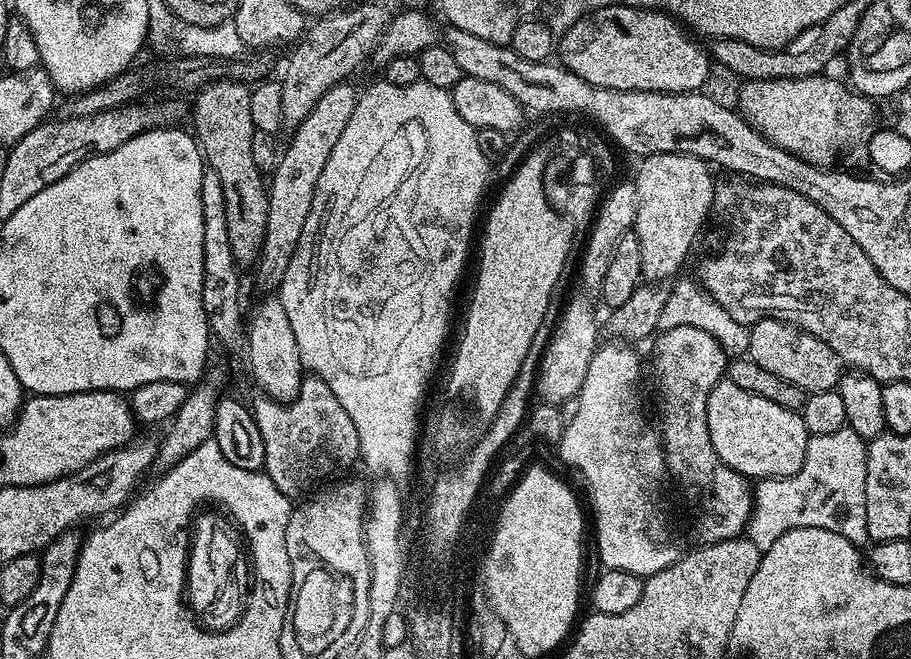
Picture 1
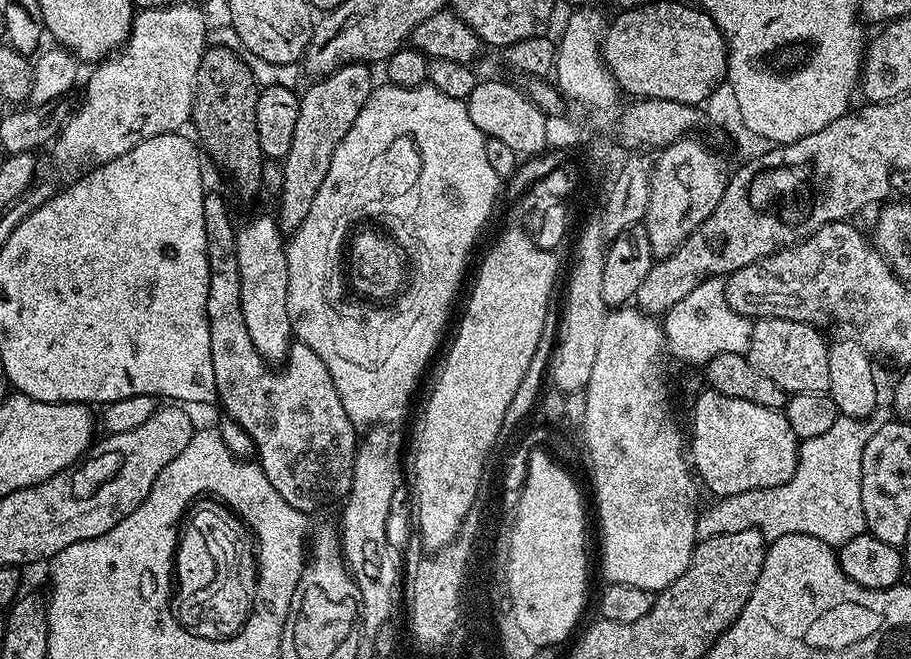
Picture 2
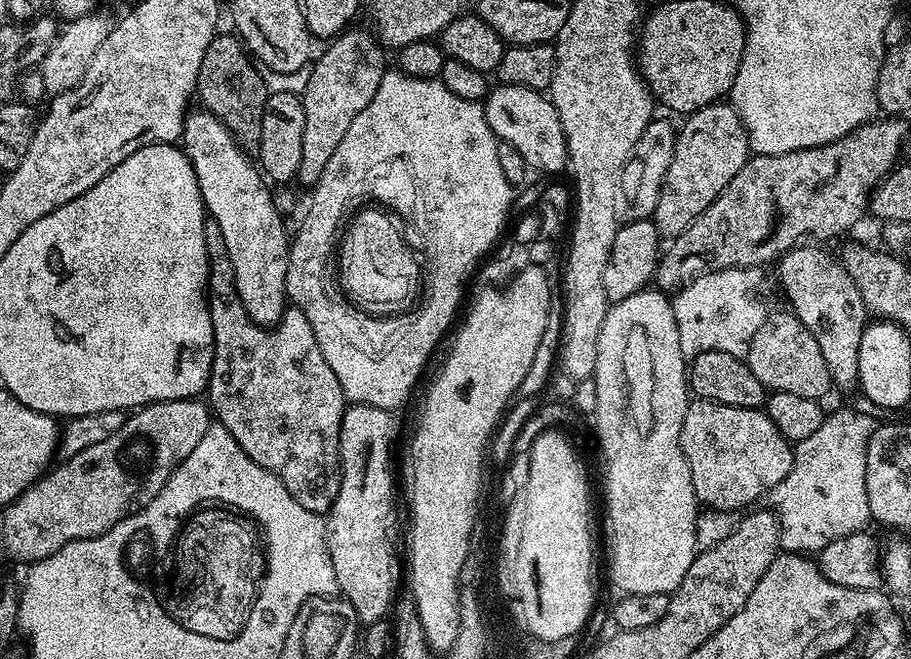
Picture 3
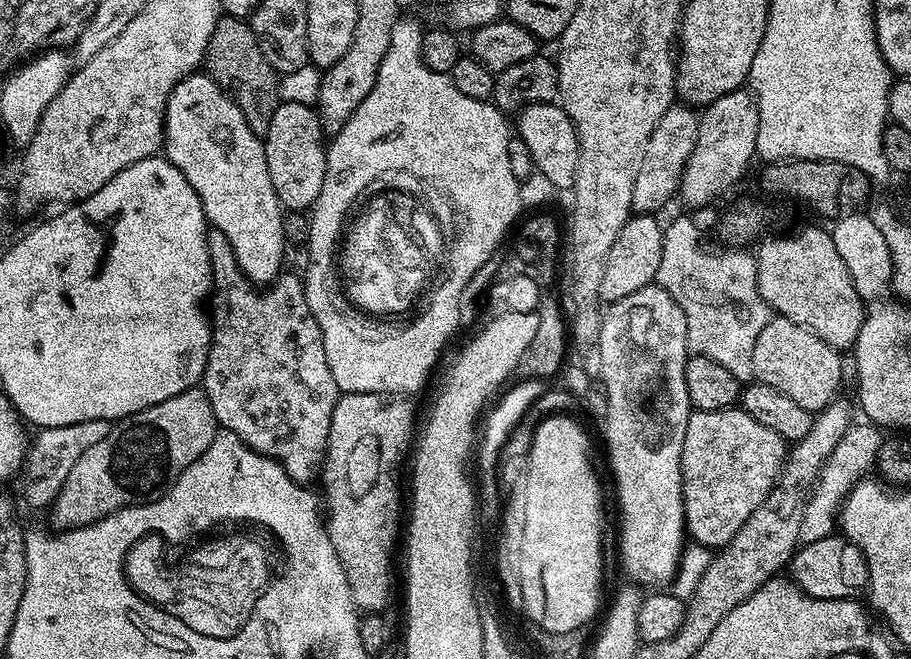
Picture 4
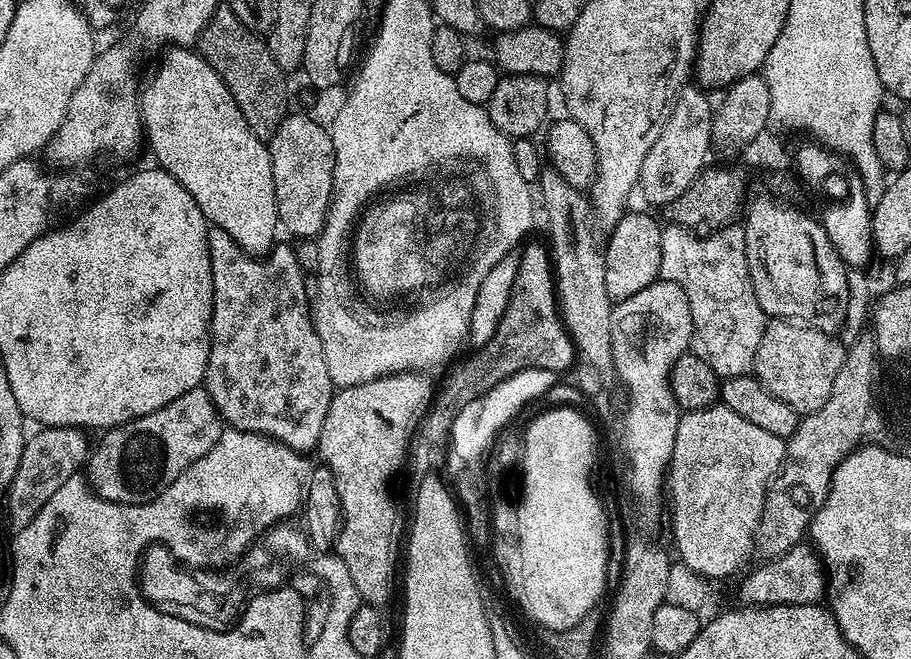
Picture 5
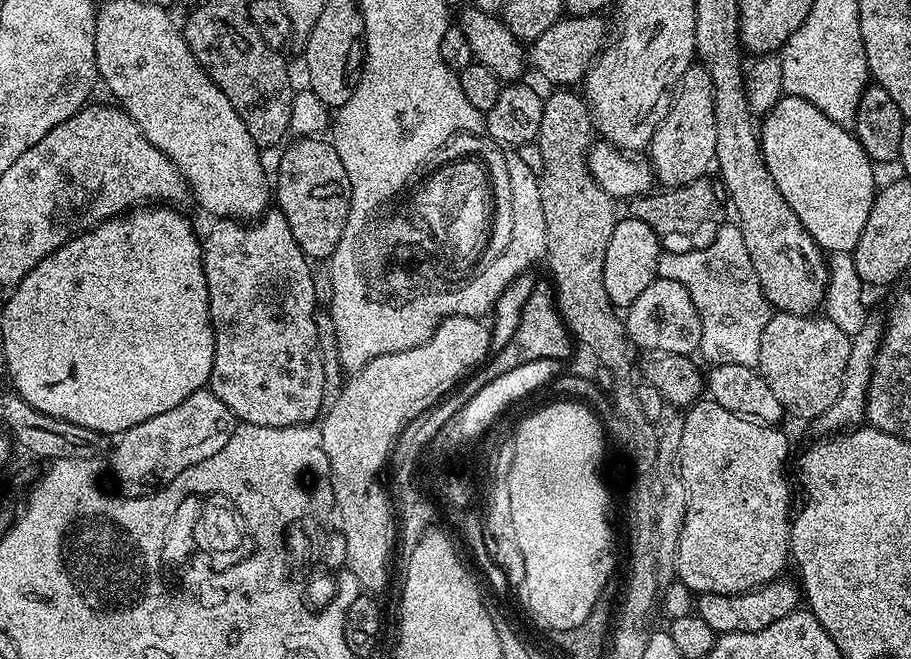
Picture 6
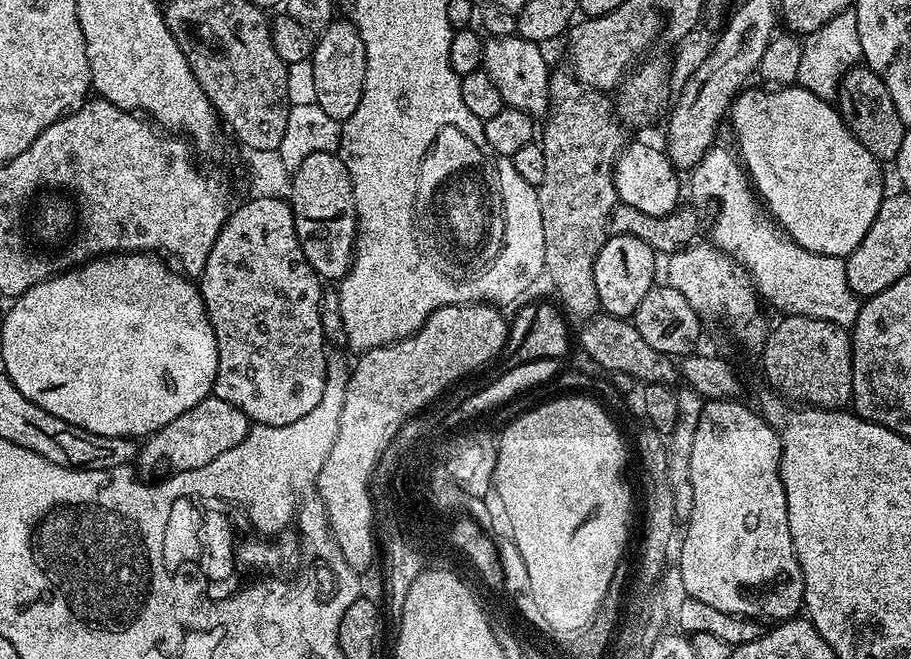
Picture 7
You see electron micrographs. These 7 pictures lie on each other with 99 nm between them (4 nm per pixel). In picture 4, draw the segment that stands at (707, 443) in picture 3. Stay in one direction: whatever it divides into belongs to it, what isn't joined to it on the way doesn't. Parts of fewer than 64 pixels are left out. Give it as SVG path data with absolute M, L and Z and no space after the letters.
M739 406L722 410L693 410L686 422L686 438L682 442L682 494L684 495L684 527L687 535L697 544L708 550L719 550L729 544L742 530L742 522L762 506L762 502L777 484L780 469L786 459L786 441L770 426L762 426L762 422L754 422L750 414L746 414Z

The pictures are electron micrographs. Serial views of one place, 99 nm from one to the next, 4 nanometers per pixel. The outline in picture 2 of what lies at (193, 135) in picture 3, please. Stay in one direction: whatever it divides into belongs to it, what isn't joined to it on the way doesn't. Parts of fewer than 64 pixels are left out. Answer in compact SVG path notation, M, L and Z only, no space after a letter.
M271 215L256 216L236 228L236 257L240 275L242 318L246 318L250 342L254 342L254 350L258 350L263 360L283 361L294 343L292 319L286 306L288 249L280 225Z

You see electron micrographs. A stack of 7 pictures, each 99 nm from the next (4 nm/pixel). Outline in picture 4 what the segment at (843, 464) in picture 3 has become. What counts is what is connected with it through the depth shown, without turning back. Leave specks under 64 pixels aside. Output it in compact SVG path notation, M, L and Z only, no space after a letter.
M871 422L861 423L853 423L848 433L838 442L838 446L834 446L830 458L826 458L826 462L822 466L819 478L812 485L800 519L801 541L807 542L833 535L838 524L840 506L847 498L848 492L865 474L871 473L868 471L873 471L876 455L882 443L882 435L880 436L882 432Z

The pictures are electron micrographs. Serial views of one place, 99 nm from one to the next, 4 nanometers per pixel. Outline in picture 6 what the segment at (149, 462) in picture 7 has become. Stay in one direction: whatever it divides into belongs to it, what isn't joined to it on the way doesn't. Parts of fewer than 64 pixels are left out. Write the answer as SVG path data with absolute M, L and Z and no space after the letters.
M201 390L190 394L186 402L178 402L174 410L166 410L166 414L158 414L155 418L148 418L146 422L138 422L130 430L119 433L120 440L111 449L112 476L116 479L115 487L125 496L149 496L151 492L159 492L166 484L172 484L182 470L190 466L198 466L198 462L206 462L206 458L214 458L226 442L230 442L230 434L234 434L237 426L236 416L210 390Z

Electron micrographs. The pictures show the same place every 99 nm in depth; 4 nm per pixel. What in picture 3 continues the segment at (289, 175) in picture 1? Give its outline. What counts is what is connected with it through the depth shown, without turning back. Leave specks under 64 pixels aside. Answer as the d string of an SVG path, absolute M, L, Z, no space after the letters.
M349 27L327 45L324 53L315 57L310 82L302 94L306 126L302 133L302 162L298 162L296 180L315 186L326 170L326 162L338 150L338 142L354 123L354 118L366 110L370 98L378 94L385 72L389 71L390 60L384 57L385 45L381 44L375 31Z

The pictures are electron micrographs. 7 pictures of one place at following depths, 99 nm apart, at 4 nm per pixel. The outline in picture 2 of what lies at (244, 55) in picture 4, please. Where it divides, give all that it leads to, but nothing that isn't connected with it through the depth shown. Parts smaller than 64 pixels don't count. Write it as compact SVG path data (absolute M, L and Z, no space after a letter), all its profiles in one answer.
M223 46L205 47L202 54L202 62L198 66L196 85L194 86L194 98L192 99L191 123L196 124L196 132L200 135L199 143L204 143L203 151L213 156L222 167L228 171L230 179L236 183L236 188L244 196L252 196L261 191L260 179L266 157L262 154L262 146L258 146L258 122L256 111L258 110L258 98L261 85L258 76L254 73L253 65L242 62L238 54Z

